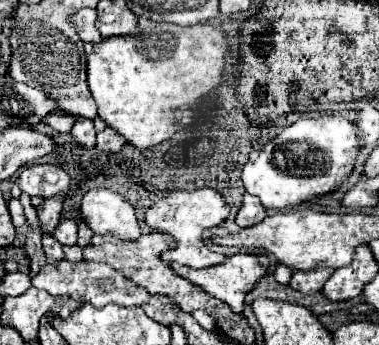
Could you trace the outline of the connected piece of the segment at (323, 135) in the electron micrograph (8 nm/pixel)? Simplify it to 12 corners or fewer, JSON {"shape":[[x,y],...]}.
{"shape":[[301,117],[243,167],[265,209],[335,191],[359,141],[345,117]]}

